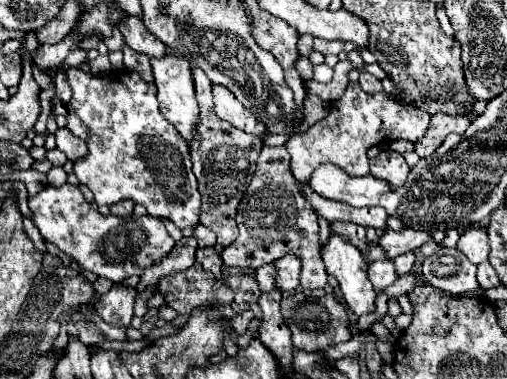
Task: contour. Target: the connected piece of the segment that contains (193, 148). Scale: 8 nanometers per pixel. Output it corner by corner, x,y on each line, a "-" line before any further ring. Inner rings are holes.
188,56
188,60
192,62
192,74
194,74
194,88
196,88
196,98
198,98
198,106
200,106
200,118
198,118
198,126
194,126
194,138
190,142
190,154
192,154
192,164
194,164
194,174
198,178
198,190
202,194
202,212
200,212
200,224
226,224
226,222
234,222
236,216
236,208
246,192
246,186
252,182
254,176
254,166
256,166
256,158
262,150
262,140
256,136
250,136
242,130
238,130
236,126
230,126
228,122
222,122
214,108
212,108
212,82
206,78
206,74
194,64
194,60

